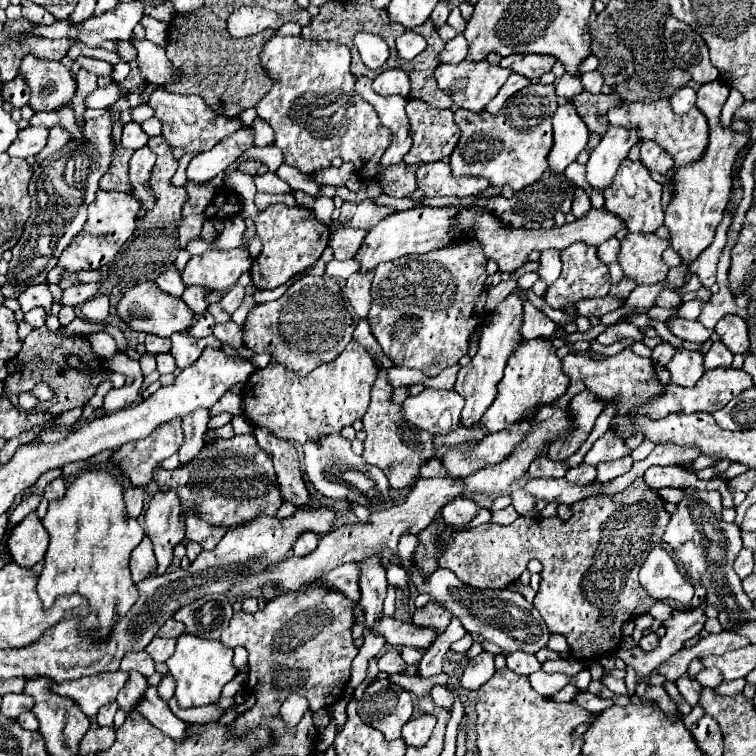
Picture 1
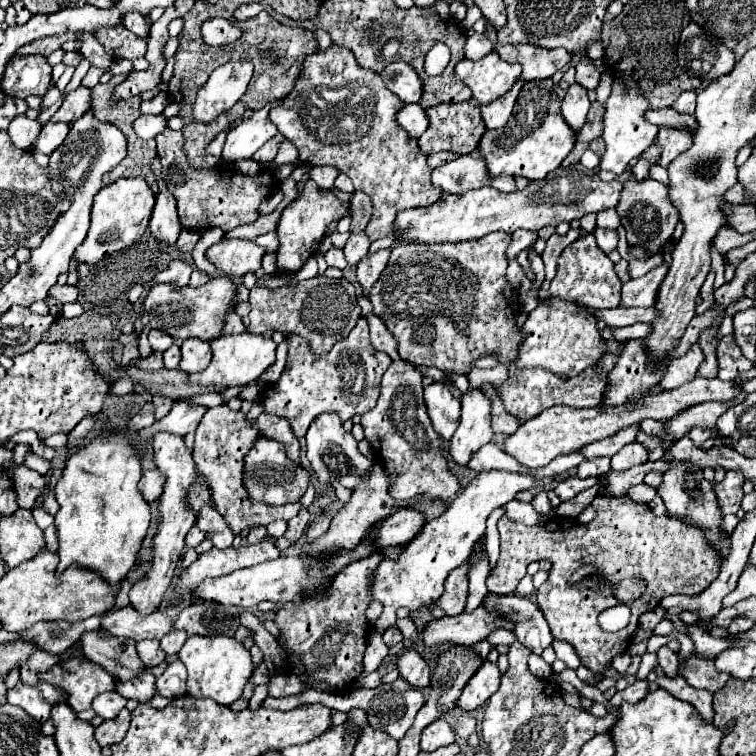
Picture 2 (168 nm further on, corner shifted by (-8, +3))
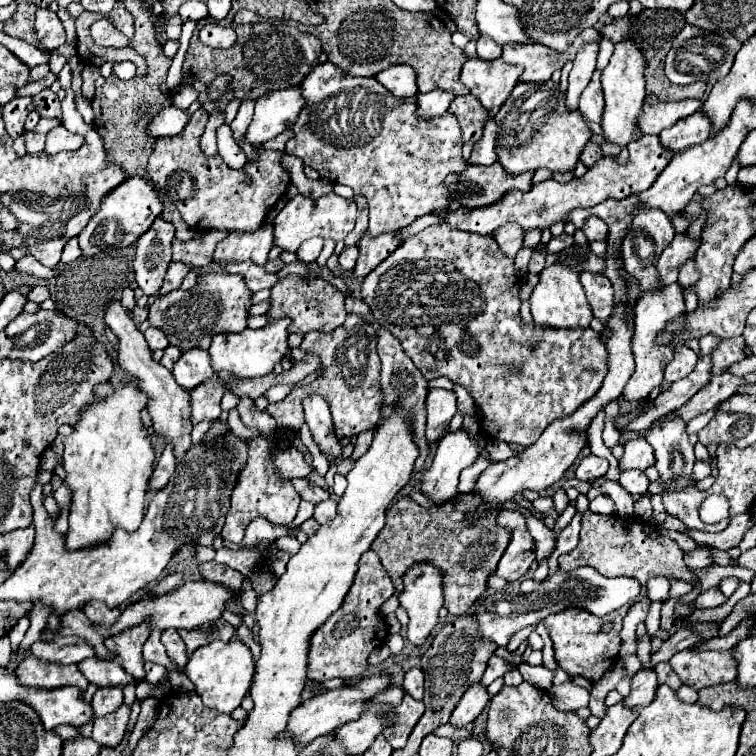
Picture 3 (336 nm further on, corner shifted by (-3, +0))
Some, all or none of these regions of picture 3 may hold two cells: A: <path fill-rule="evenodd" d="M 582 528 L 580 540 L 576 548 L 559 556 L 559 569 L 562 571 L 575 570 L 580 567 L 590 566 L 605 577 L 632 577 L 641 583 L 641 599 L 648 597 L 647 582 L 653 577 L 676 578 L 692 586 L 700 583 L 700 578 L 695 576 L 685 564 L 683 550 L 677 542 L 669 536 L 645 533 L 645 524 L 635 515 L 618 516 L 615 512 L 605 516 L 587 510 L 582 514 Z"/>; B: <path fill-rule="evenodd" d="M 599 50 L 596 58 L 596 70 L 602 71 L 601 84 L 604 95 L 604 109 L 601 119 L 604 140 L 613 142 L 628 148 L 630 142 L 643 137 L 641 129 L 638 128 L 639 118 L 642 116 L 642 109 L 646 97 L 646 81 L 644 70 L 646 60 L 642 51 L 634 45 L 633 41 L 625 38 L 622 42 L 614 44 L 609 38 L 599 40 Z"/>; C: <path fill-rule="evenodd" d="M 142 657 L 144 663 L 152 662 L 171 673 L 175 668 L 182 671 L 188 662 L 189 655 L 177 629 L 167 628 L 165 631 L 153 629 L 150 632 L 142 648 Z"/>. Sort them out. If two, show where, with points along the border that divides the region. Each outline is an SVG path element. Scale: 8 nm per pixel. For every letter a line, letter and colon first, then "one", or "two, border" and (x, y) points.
A: one
B: two, border (615, 44), (612, 54), (602, 70)
C: two, border (162, 631), (159, 636), (160, 642), (165, 648), (169, 659), (176, 667)

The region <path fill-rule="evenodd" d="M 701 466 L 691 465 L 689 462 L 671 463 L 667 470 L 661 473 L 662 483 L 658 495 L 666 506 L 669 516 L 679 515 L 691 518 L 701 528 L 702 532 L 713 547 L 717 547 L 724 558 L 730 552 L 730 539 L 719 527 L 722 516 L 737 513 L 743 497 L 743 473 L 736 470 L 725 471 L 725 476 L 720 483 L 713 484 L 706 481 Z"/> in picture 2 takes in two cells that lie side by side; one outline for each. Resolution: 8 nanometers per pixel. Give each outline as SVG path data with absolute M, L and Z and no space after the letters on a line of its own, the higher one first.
M689 462L671 463L667 470L661 473L662 483L658 495L666 506L669 516L679 515L691 518L701 528L702 532L713 547L717 547L724 558L730 552L730 539L719 527L722 522L721 510L714 494L713 483L706 481L701 466L691 465Z
M736 470L725 471L725 476L720 483L713 484L714 494L721 510L721 515L737 513L743 497L743 473Z

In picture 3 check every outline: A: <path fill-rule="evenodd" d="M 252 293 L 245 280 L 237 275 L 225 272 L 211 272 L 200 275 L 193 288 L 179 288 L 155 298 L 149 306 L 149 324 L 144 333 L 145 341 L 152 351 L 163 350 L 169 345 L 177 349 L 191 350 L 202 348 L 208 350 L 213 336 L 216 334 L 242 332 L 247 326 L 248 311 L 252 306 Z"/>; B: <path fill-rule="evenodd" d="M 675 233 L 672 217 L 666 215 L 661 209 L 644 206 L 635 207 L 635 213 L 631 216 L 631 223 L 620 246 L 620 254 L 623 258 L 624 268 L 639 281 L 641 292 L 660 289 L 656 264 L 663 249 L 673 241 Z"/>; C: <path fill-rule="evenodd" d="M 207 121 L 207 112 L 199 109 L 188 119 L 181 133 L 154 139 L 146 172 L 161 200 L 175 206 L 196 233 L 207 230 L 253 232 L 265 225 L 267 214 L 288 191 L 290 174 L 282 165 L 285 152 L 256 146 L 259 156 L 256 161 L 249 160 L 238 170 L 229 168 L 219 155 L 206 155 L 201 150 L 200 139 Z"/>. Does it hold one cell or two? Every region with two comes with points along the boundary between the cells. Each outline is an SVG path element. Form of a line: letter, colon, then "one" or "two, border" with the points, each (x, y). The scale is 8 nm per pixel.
A: two, border (151, 327), (154, 326), (160, 329), (170, 344)
B: one
C: one

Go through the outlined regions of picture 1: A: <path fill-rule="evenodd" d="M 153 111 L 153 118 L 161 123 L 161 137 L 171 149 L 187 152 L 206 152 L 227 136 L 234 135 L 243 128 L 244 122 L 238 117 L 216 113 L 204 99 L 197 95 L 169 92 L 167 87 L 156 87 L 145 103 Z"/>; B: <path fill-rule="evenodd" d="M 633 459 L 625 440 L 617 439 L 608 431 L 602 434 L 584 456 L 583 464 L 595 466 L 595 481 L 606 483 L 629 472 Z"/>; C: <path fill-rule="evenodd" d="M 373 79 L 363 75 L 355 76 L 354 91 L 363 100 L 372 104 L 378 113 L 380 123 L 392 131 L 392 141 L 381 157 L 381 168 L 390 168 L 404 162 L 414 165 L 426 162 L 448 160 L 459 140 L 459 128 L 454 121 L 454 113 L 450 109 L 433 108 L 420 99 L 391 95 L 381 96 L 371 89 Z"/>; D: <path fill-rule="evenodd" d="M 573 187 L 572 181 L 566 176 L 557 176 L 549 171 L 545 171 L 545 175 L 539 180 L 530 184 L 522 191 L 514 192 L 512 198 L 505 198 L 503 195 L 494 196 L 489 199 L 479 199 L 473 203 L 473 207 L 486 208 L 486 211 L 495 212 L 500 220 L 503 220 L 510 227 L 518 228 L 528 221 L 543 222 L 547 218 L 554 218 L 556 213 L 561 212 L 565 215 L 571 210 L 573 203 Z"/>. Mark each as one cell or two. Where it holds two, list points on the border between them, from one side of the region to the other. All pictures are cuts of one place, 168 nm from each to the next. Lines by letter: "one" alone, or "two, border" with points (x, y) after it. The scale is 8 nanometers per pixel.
A: one
B: two, border (628, 455), (622, 455), (610, 461), (603, 461), (595, 467)
C: two, border (407, 98), (404, 104), (404, 111), (408, 120), (411, 145), (403, 156), (403, 161)
D: one

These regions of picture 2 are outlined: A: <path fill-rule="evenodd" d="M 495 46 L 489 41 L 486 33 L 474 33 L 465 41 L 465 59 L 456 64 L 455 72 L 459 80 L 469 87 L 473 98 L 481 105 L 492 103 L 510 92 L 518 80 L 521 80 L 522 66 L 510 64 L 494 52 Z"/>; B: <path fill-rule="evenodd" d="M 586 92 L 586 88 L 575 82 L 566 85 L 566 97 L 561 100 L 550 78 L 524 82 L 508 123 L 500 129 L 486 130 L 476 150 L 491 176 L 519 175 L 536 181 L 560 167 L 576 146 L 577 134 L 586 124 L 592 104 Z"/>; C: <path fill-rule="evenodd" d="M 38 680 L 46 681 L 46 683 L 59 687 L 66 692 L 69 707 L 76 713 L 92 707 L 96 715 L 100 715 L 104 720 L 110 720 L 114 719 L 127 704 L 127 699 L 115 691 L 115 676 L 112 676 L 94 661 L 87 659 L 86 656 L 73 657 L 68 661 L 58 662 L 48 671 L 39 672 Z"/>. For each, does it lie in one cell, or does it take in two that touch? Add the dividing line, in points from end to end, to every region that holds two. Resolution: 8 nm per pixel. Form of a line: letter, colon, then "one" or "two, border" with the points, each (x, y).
A: two, border (493, 52), (475, 60), (465, 58)
B: two, border (562, 100), (560, 105), (561, 115), (576, 134)
C: two, border (114, 690), (101, 692), (91, 702), (91, 706)

